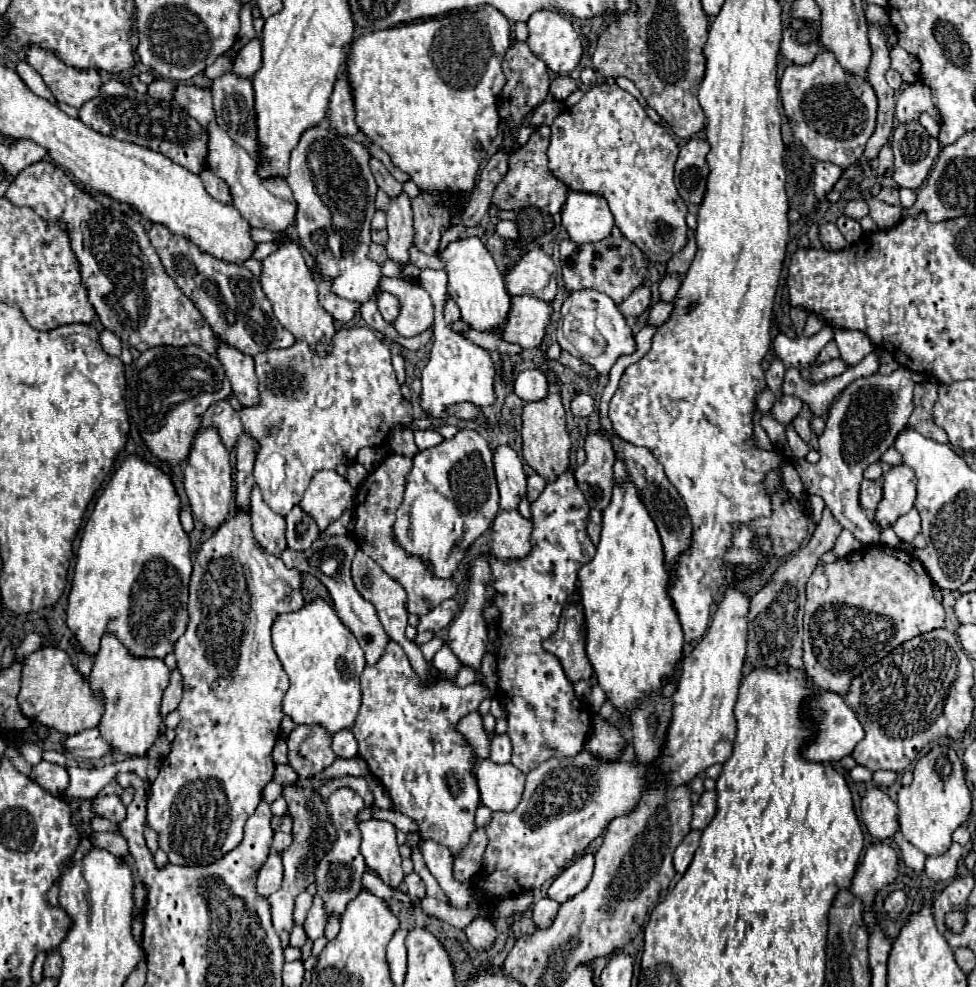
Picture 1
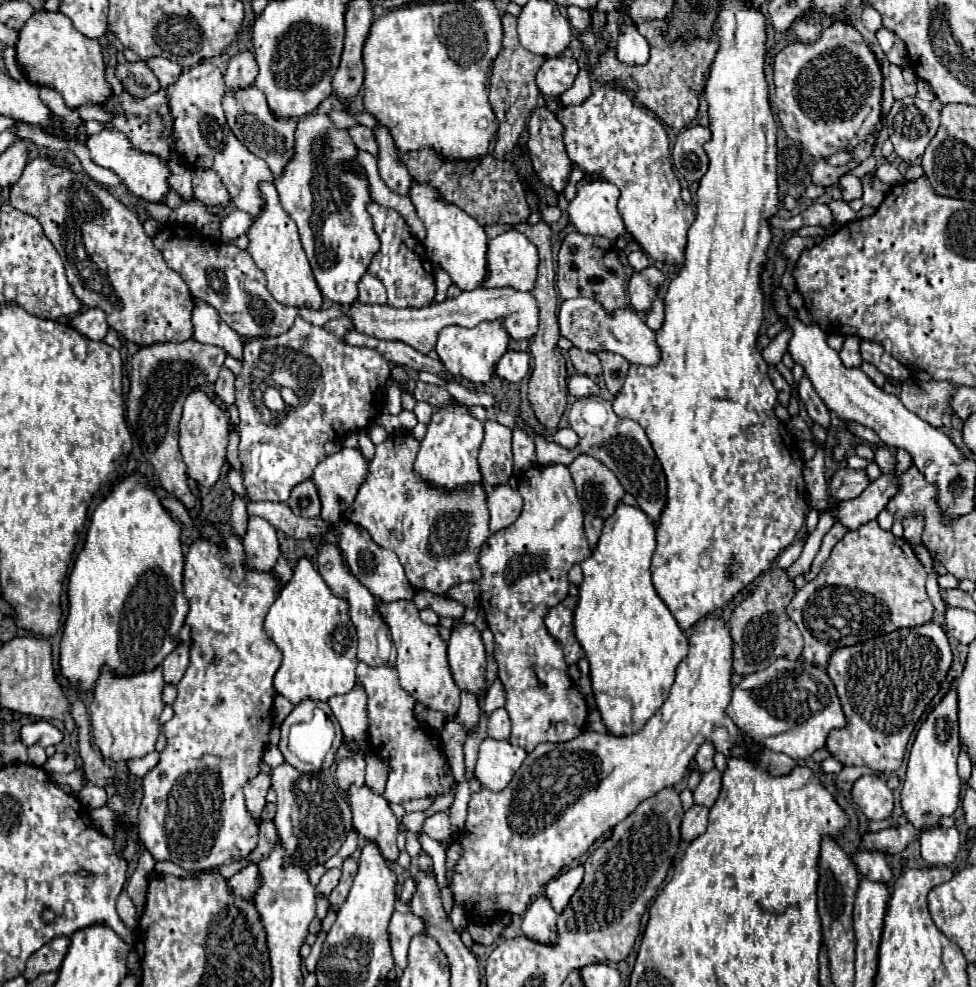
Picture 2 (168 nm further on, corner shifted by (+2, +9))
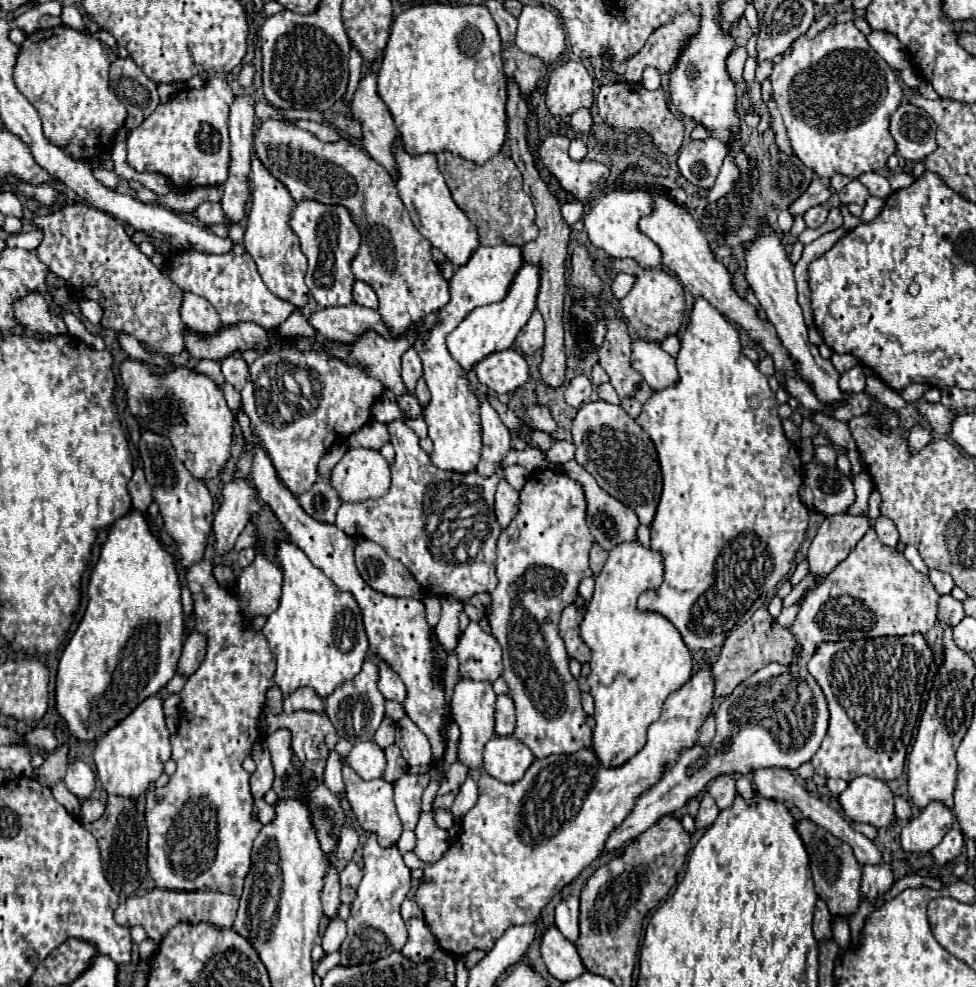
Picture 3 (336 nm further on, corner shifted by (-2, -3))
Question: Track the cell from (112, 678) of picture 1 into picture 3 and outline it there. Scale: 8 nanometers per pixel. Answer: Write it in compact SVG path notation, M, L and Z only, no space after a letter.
M157 695L147 697L129 717L125 717L95 745L93 759L103 789L109 795L121 795L129 799L137 799L139 795L143 795L149 785L155 783L163 773L163 763L171 757L169 737L171 733L165 725L163 701Z

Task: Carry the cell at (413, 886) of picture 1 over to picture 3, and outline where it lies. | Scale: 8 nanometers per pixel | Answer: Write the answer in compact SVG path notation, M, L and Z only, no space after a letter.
M405 899L405 901L403 901L403 905L401 905L401 915L403 915L405 921L411 919L411 917L423 919L423 911L421 911L421 907L419 907L413 899Z

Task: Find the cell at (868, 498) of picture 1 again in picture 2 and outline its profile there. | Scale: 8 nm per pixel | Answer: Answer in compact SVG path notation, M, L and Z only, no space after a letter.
M841 467L831 481L831 493L837 501L847 501L847 499L859 497L867 489L869 483L871 481L869 481L869 475L865 471Z

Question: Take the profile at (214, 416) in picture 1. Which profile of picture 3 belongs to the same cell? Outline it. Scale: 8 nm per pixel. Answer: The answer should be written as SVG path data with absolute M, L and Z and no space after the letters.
M227 357L227 359L223 359L221 367L223 367L225 381L229 381L237 391L241 391L249 377L249 365L245 363L245 359L243 357Z

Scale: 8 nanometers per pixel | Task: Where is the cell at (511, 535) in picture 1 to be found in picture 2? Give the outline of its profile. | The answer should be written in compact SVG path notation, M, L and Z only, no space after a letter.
M497 485L487 493L487 505L491 515L491 533L497 533L517 521L523 509L523 499L517 489L511 489L509 485Z

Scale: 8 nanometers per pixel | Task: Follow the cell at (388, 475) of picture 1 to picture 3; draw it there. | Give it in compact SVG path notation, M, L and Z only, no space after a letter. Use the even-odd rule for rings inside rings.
M401 419L387 423L387 431L397 453L391 465L393 481L389 493L361 503L343 503L337 511L335 525L349 537L367 537L383 545L391 557L399 559L413 573L423 591L431 595L451 595L459 601L467 601L475 593L491 593L497 585L495 543L501 533L493 511L497 483L509 465L521 465L531 473L547 469L541 449L509 449L497 473L493 473L493 477L481 477L477 471L453 473L437 469L431 457L419 447L417 433ZM427 521L441 523L435 531L427 531ZM471 565L479 565L479 577Z

